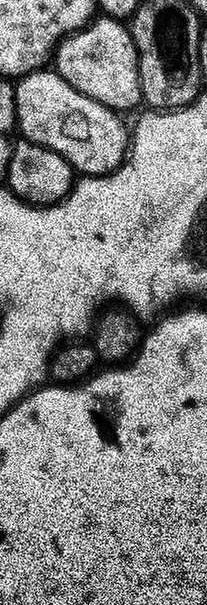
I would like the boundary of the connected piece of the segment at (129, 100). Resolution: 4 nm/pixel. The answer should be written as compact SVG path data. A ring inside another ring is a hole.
M100 17L60 44L54 68L63 82L117 113L132 111L144 103L140 80L140 58L131 30L117 19Z

